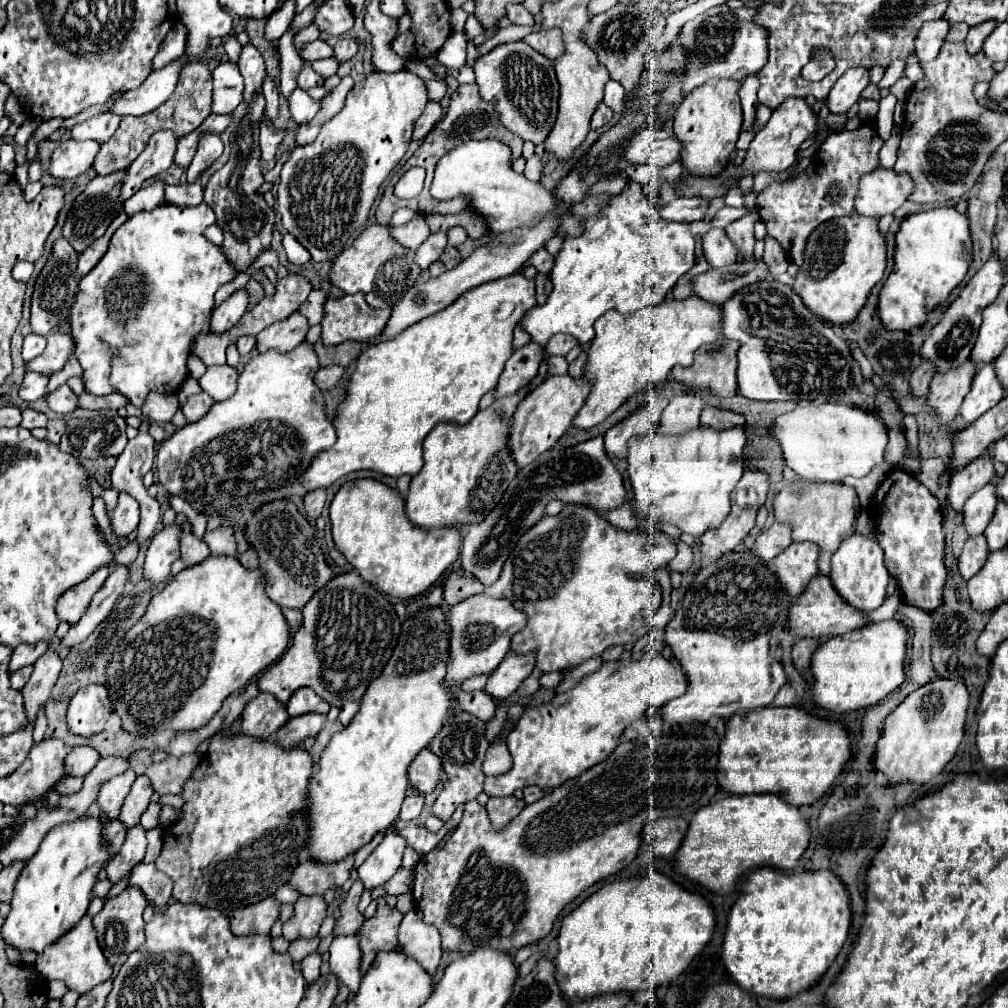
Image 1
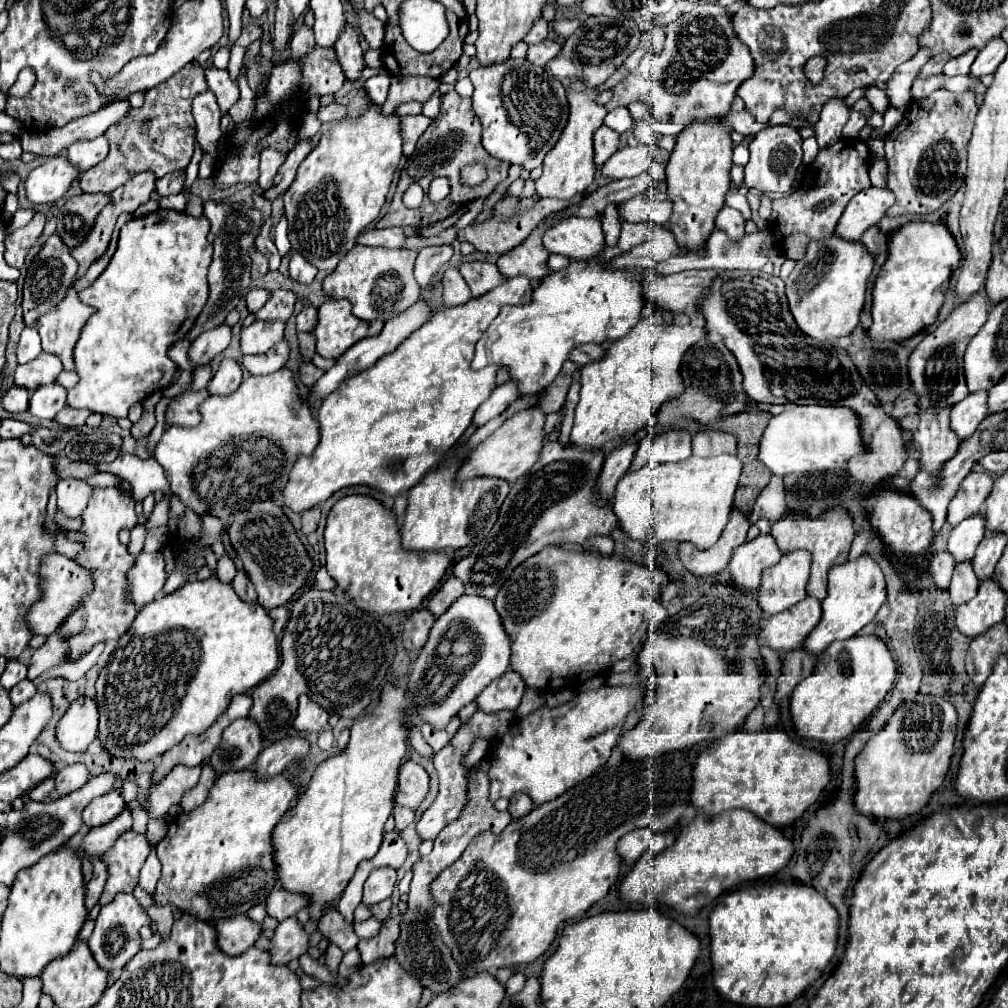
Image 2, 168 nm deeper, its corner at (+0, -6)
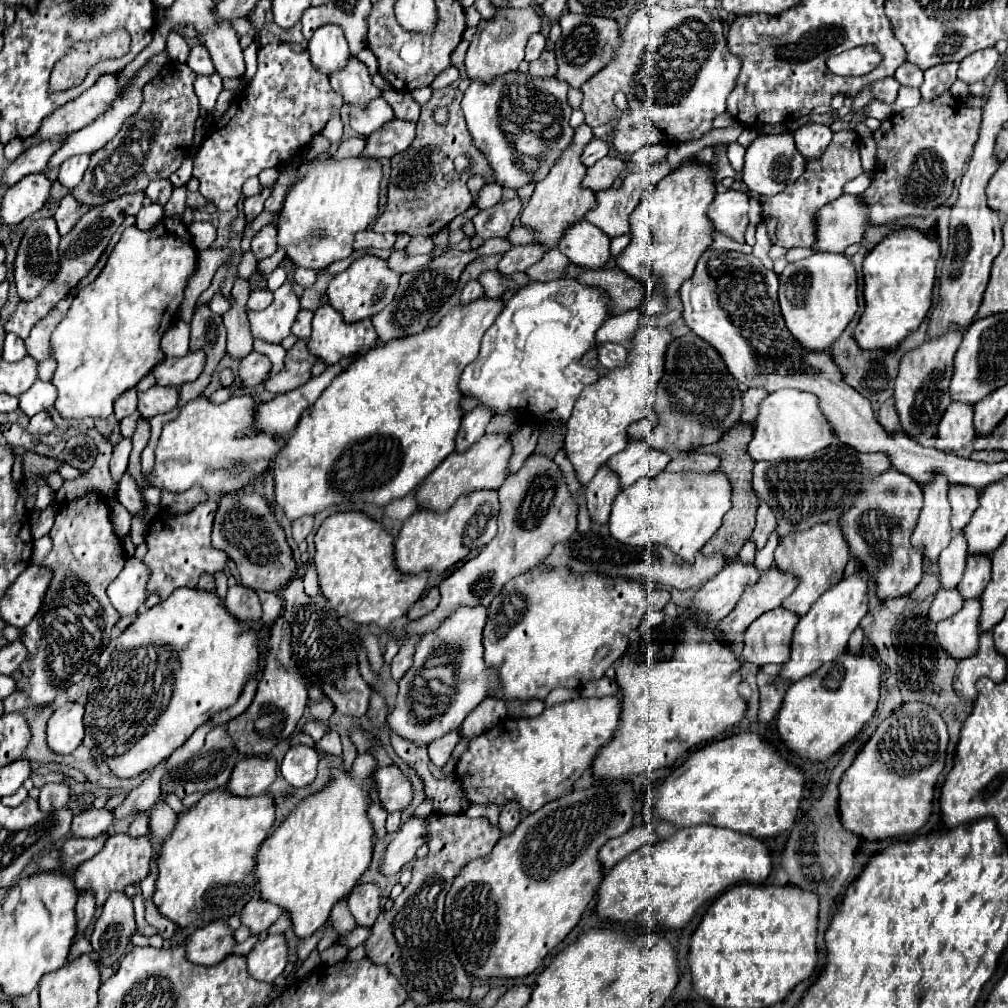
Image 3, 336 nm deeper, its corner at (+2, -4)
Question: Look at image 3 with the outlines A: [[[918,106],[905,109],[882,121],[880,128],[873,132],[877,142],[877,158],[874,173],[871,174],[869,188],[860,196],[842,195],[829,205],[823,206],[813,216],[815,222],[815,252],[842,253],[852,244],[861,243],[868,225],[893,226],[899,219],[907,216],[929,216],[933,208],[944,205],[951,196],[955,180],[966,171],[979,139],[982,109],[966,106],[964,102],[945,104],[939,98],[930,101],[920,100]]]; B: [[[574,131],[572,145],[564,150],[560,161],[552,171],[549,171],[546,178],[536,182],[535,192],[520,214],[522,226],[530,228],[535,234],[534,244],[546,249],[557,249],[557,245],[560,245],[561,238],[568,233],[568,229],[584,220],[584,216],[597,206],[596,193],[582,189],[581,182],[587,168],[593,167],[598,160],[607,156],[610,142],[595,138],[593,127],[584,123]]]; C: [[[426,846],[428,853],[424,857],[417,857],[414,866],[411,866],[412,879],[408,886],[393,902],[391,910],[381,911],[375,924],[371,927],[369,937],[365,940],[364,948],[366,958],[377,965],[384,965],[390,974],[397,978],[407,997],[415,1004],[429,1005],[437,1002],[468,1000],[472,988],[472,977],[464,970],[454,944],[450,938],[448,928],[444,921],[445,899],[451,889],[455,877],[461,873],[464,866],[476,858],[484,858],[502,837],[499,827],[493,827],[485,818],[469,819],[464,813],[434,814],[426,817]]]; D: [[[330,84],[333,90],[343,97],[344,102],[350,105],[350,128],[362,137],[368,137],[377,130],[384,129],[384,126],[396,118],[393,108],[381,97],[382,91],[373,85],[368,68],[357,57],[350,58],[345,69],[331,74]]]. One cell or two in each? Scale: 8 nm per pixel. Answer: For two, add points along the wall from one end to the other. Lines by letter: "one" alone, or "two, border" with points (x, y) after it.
A: two, border (860, 196), (859, 198), (868, 207), (866, 215), (868, 224)
B: two, border (593, 136), (582, 148), (579, 156), (580, 161), (586, 168)
C: one
D: two, border (380, 97), (374, 98), (364, 108), (350, 105)

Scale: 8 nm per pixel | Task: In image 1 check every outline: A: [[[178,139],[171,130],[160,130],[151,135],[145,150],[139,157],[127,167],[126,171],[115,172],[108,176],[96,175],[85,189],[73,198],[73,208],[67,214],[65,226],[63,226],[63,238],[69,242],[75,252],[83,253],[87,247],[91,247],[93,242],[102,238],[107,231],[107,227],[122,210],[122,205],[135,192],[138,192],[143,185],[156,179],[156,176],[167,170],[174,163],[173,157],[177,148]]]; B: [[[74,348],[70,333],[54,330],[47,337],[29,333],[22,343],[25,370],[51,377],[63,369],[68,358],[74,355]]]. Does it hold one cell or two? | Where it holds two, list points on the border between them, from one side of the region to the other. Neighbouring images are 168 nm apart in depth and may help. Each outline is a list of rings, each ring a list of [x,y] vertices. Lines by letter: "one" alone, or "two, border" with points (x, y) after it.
A: two, border (125, 172), (117, 198), (121, 205)
B: two, border (46, 337), (45, 347), (42, 351), (30, 360), (24, 361)

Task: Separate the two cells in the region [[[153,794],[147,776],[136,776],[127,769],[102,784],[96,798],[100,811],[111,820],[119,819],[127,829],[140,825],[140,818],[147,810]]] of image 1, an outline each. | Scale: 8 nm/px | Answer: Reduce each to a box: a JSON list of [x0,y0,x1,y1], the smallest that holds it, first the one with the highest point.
[[96,769,138,820],[119,776,153,829]]

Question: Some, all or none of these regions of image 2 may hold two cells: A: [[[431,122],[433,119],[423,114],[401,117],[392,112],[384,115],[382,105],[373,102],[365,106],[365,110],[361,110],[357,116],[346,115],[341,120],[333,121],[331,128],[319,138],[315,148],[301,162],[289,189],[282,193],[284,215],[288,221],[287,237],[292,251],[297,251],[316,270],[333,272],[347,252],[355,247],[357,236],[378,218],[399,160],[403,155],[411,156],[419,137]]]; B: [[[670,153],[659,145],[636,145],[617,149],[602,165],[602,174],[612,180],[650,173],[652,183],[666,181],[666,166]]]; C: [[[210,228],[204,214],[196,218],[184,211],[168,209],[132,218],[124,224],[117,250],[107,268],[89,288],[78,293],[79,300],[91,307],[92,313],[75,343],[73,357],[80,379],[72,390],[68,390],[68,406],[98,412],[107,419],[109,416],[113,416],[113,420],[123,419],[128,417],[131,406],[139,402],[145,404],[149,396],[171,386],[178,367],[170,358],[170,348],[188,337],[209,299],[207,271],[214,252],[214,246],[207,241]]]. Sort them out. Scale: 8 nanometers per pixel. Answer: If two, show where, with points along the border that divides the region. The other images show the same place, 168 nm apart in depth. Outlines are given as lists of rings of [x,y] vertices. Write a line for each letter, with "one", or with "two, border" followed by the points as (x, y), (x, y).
A: two, border (402, 117), (401, 135), (402, 151), (404, 154)
B: one
C: one

